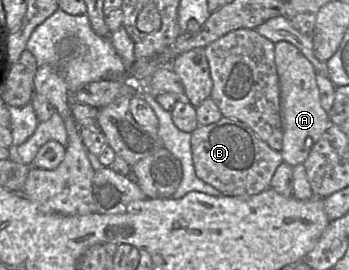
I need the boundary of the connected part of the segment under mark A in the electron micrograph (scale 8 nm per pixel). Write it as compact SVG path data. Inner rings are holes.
M291 43L275 44L275 65L280 85L280 106L283 127L283 162L295 167L304 163L313 145L331 123L329 113L320 102L317 72L311 62Z

